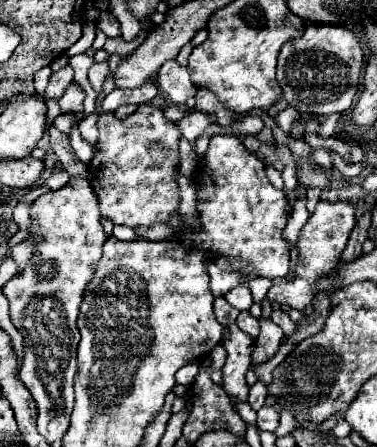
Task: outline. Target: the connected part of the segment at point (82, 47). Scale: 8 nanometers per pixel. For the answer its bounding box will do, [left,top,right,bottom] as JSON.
[64,16,96,57]

